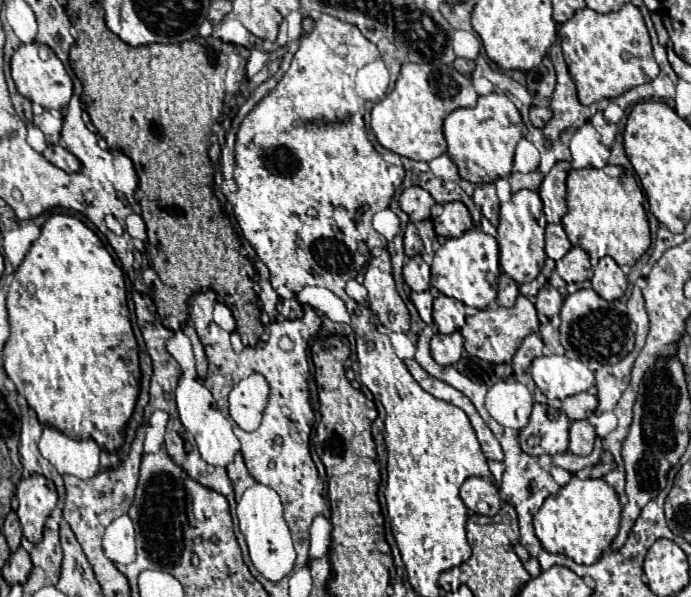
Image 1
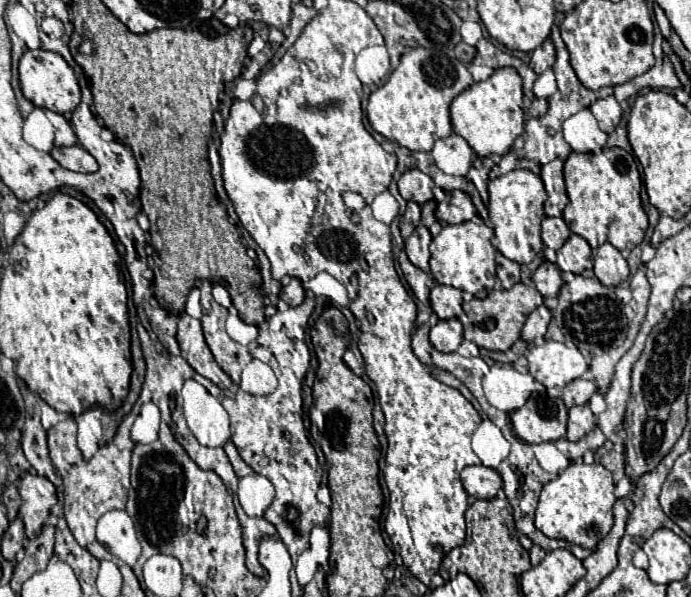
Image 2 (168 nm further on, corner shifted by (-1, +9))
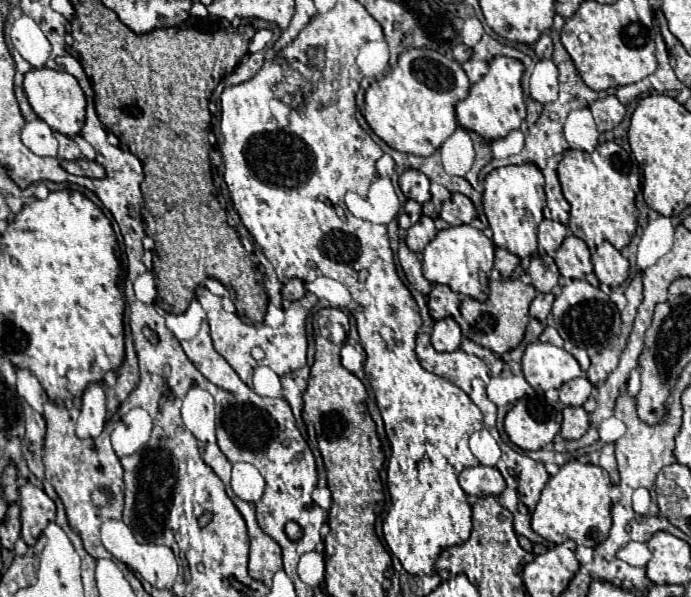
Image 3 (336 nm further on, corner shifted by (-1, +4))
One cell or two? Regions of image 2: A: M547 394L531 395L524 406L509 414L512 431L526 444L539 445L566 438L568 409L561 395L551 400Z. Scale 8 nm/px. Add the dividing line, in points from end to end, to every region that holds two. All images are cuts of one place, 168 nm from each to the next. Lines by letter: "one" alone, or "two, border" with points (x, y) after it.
A: one

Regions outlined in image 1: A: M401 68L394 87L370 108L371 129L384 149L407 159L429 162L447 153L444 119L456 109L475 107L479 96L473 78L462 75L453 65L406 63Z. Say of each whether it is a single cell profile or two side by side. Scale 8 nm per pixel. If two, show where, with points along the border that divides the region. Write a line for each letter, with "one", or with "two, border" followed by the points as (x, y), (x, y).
A: one

